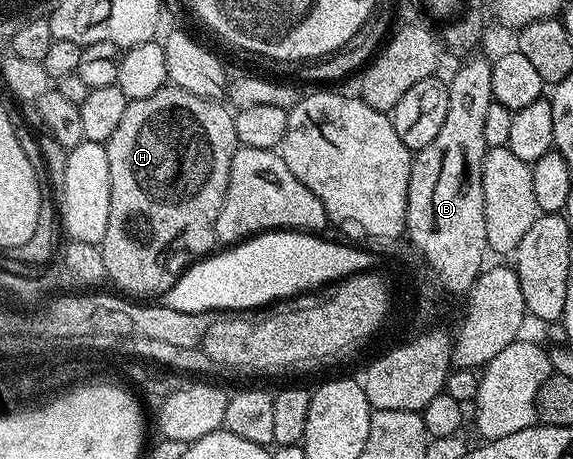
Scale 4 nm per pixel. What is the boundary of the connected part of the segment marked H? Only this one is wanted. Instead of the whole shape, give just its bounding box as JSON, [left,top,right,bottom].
[101,85,240,297]

